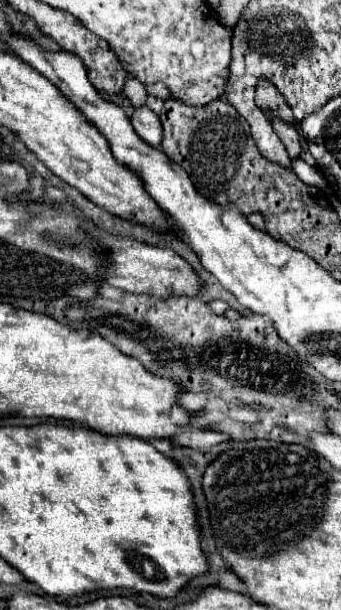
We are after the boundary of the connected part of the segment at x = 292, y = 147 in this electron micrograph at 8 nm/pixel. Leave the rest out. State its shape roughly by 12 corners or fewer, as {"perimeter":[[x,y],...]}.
{"perimeter":[[268,114],[292,160],[300,158],[302,140],[296,128]]}

